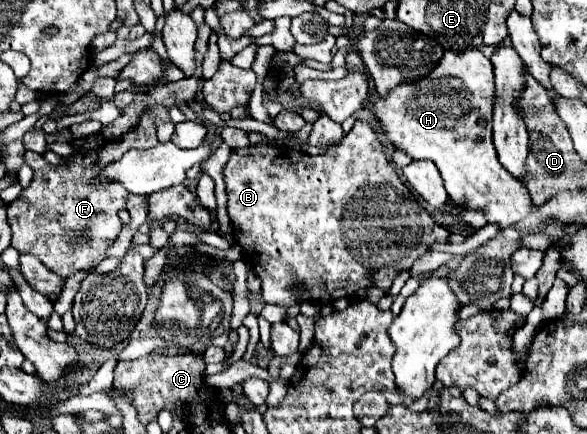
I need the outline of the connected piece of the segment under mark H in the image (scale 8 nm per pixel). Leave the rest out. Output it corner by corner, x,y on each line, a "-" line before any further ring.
478,49
468,51
444,51
438,65
424,77
412,83
400,83
392,91
388,91
386,97
376,95
368,99
370,111
374,113
376,121
380,123
380,129
388,135
388,141
410,155
412,159
430,159
436,163
444,187
452,201
468,203
470,209
484,209
484,215
490,223
498,223
500,229
512,227
512,223
518,223
524,219
524,215
532,213
536,209
532,205
528,189
504,167
500,167
500,161
496,159
496,151
492,145
492,105
494,105
494,75
492,75
492,63
488,57
484,57

